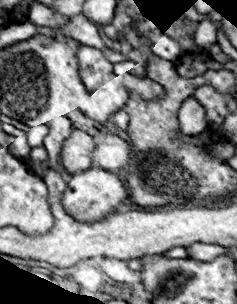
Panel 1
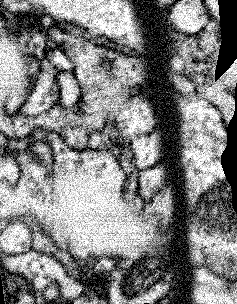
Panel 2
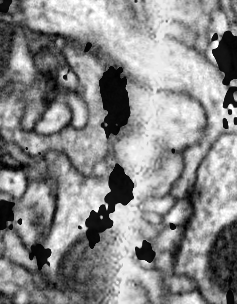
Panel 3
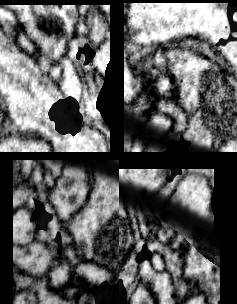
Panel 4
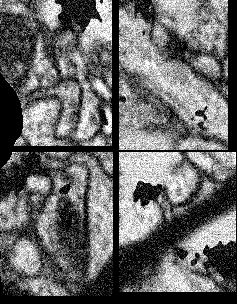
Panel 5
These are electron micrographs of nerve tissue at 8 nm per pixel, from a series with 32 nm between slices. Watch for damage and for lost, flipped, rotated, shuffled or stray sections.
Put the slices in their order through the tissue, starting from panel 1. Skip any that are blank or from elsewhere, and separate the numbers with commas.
1, 4, 3, 2, 5

